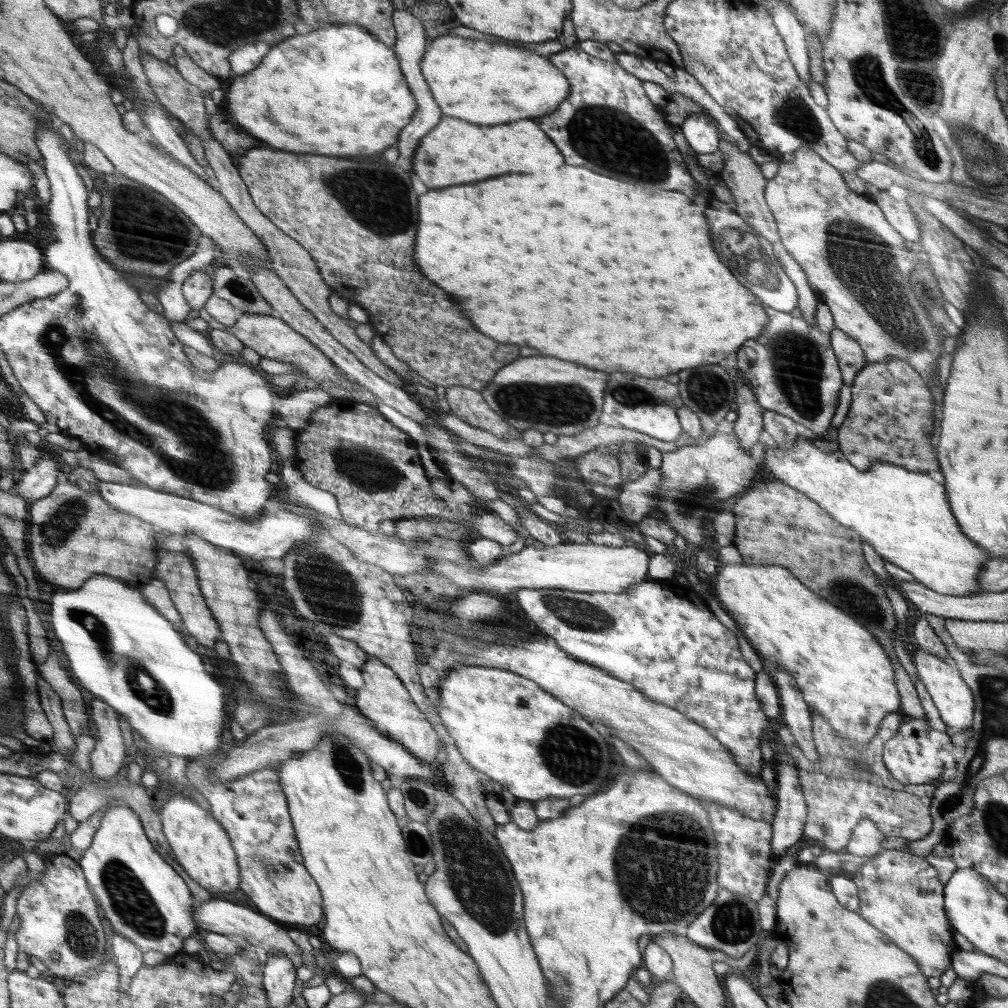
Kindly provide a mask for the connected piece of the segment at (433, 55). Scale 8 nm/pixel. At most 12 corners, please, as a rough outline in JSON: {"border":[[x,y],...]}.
{"border":[[448,33],[420,68],[446,116],[550,114],[572,84],[548,56]]}

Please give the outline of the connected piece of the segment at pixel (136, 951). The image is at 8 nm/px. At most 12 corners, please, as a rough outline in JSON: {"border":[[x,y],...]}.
{"border":[[115,931],[115,958],[122,972],[123,991],[145,965],[136,942]]}

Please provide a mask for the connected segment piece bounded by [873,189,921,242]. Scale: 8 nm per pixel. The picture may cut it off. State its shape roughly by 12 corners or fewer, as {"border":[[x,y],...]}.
{"border":[[891,190],[873,194],[904,240],[918,242],[920,225],[909,204]]}

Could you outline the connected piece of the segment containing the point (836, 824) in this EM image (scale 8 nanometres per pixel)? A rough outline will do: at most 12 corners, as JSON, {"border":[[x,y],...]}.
{"border":[[812,714],[817,761],[791,730],[803,834],[842,851],[864,820],[885,837],[930,835],[934,784],[883,760],[904,716],[859,749]]}

